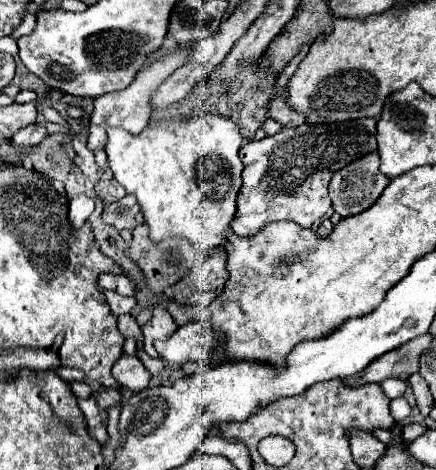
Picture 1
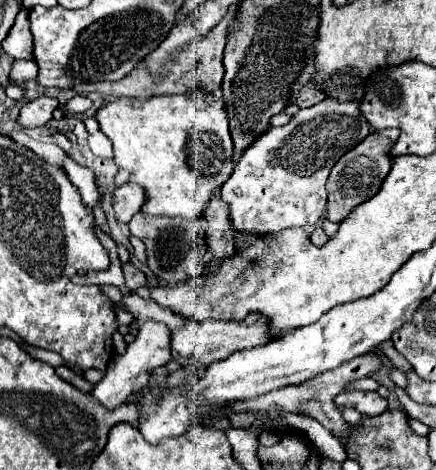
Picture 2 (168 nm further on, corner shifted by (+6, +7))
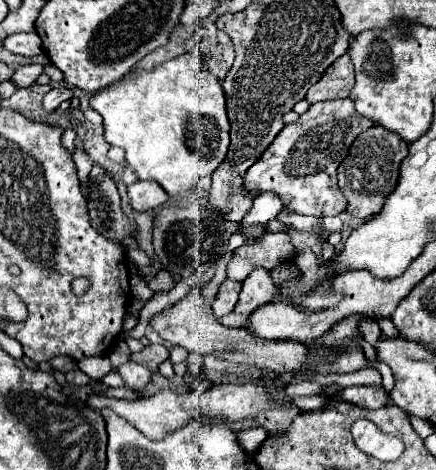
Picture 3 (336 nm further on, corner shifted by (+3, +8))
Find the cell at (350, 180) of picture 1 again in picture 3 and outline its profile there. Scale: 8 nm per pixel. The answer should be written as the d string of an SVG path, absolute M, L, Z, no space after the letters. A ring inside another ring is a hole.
M371 126L365 132L361 132L355 142L351 144L351 150L347 158L339 166L339 188L347 196L347 214L357 218L371 218L381 212L385 198L395 190L399 180L399 166L403 158L409 154L407 142L401 140L395 132L385 130L383 126Z

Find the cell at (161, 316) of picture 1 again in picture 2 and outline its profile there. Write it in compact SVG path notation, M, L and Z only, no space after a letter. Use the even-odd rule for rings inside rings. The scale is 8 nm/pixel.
M146 321L140 325L140 331L134 339L134 343L128 345L126 353L124 355L116 355L110 363L108 363L108 369L106 369L106 375L94 385L94 389L90 391L90 395L100 403L104 405L106 409L116 409L118 405L122 405L130 395L136 395L140 393L146 383L148 383L148 377L152 373L152 369L156 367L162 367L170 361L170 329L168 325L160 323L160 321Z

